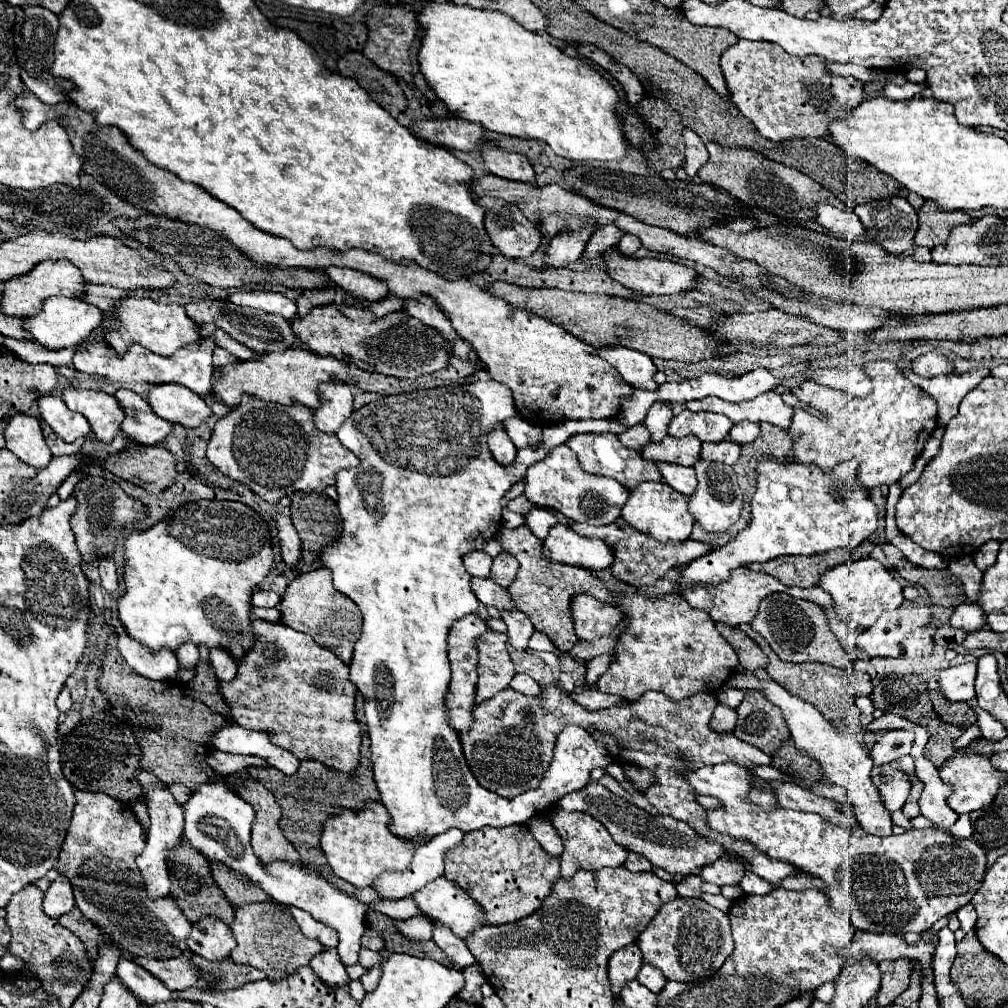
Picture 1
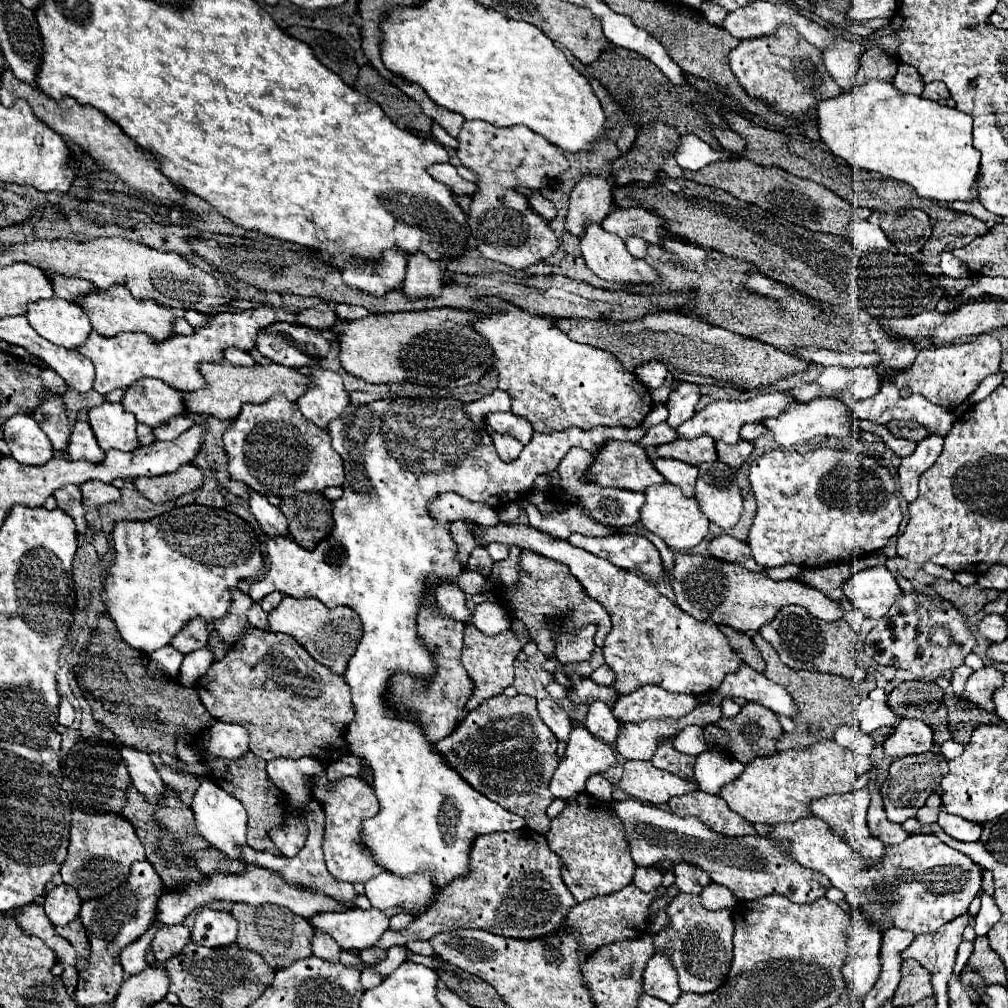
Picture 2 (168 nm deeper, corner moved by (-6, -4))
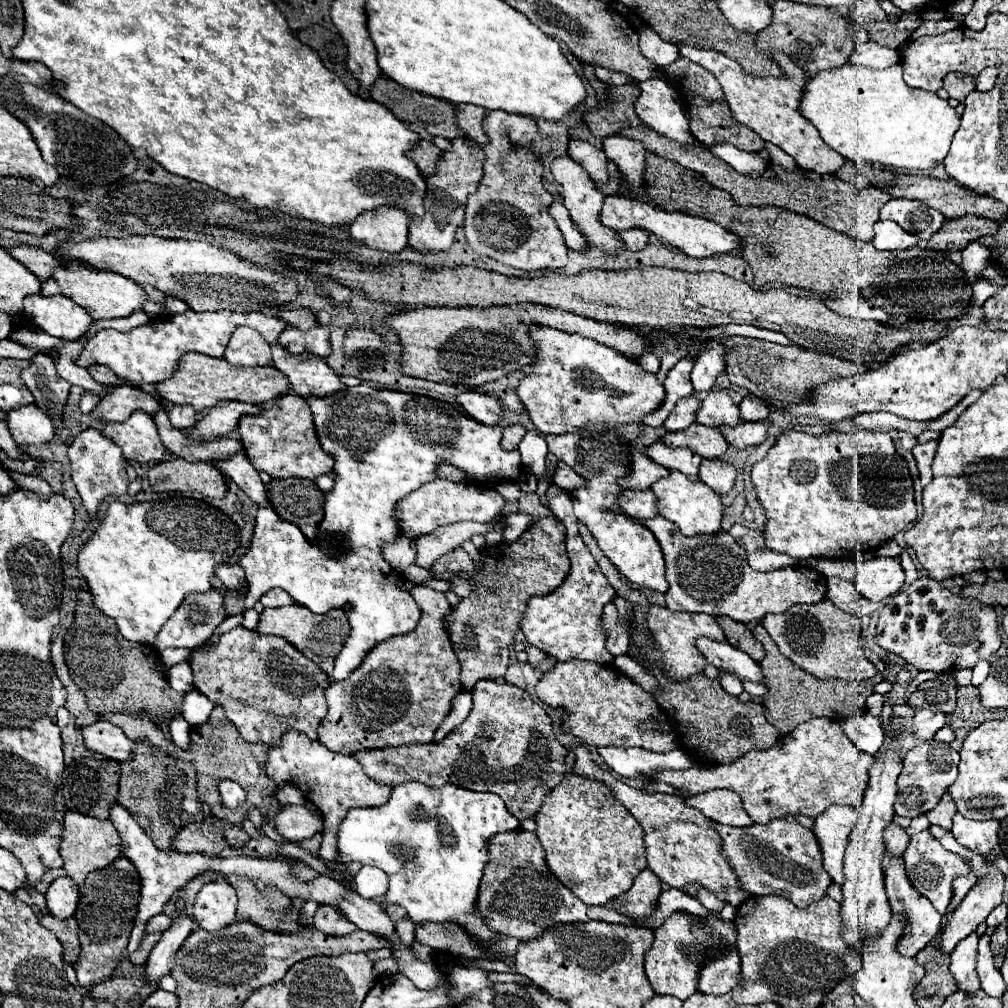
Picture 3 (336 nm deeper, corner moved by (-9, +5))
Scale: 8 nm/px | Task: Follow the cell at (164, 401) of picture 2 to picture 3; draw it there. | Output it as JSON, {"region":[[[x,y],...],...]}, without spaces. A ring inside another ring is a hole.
{"region":[[[124,384],[116,386],[108,396],[104,396],[90,416],[100,422],[124,422],[136,410],[156,414],[160,408],[160,400],[154,394],[146,394],[138,386]]]}

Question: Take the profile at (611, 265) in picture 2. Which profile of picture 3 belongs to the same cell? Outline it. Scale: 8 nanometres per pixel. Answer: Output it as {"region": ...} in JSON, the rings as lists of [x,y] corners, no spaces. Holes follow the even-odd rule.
{"region":[[[562,154],[558,156],[554,162],[552,162],[552,174],[556,178],[556,182],[562,186],[562,204],[568,208],[572,220],[578,224],[578,228],[584,232],[584,236],[588,238],[588,242],[592,246],[598,246],[598,248],[606,248],[608,252],[616,254],[618,250],[624,248],[624,244],[620,242],[618,234],[610,228],[604,228],[598,220],[598,214],[600,214],[600,208],[602,208],[602,200],[604,200],[604,194],[596,190],[594,182],[590,180],[590,176],[584,172],[584,168],[580,168],[580,164],[576,164],[568,154]]]}

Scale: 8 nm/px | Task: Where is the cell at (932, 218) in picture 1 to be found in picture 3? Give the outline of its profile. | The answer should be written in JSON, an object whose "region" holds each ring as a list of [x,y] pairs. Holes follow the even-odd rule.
{"region":[[[964,216],[958,220],[946,220],[942,230],[936,232],[928,240],[930,250],[938,252],[952,252],[952,250],[964,250],[970,242],[978,240],[980,236],[996,234],[998,224],[988,218],[978,216]]]}

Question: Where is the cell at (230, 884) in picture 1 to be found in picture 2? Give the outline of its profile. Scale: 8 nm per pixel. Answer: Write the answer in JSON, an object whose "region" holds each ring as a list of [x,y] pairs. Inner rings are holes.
{"region":[[[209,847],[207,851],[195,853],[195,857],[197,857],[197,867],[205,875],[211,875],[211,873],[217,873],[217,871],[223,871],[223,873],[243,873],[243,871],[249,869],[243,861],[231,861],[221,851],[217,851],[213,847]]]}

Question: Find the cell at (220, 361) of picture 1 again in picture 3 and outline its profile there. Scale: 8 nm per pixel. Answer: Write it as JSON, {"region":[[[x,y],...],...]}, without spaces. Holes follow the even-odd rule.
{"region":[[[236,328],[224,352],[224,360],[232,366],[270,366],[270,346],[254,328]]]}

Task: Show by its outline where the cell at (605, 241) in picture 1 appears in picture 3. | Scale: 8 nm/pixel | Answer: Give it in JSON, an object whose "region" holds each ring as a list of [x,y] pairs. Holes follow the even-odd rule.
{"region":[[[606,196],[604,198],[602,210],[600,210],[600,222],[606,228],[612,228],[616,232],[624,232],[624,230],[630,230],[630,228],[648,230],[648,232],[656,234],[660,242],[670,244],[670,246],[682,250],[684,254],[688,254],[692,258],[708,258],[708,256],[720,254],[720,252],[738,252],[740,242],[742,242],[740,236],[724,230],[716,222],[686,216],[682,212],[664,212],[664,210],[654,208],[652,204],[648,204],[644,200],[624,198],[624,196]]]}

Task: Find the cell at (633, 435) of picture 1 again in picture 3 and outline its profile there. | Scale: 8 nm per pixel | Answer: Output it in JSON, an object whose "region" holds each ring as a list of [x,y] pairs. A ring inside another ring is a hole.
{"region":[[[696,396],[680,398],[676,402],[674,410],[670,412],[668,420],[664,422],[664,430],[666,432],[676,432],[676,430],[688,428],[692,422],[696,422],[696,412],[698,410],[700,410],[700,400]]]}

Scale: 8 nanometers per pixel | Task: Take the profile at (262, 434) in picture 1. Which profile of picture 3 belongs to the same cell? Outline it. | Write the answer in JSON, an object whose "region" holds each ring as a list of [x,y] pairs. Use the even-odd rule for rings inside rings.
{"region":[[[286,394],[268,404],[258,416],[242,416],[238,424],[246,456],[252,466],[272,478],[308,478],[316,480],[322,474],[332,474],[334,460],[316,440],[314,422],[308,404],[298,394]]]}

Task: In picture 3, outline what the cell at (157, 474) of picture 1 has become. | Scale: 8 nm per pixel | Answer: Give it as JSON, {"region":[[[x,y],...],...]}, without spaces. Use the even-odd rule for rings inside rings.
{"region":[[[172,458],[156,464],[148,472],[154,492],[200,492],[210,498],[224,498],[228,486],[220,470],[208,462],[188,462]]]}

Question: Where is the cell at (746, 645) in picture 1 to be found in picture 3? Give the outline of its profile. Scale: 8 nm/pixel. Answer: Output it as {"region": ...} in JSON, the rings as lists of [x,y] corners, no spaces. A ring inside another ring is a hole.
{"region":[[[718,616],[716,622],[718,622],[718,626],[724,630],[726,642],[730,642],[732,646],[744,650],[744,652],[746,652],[752,660],[756,660],[756,662],[760,662],[760,660],[764,658],[764,648],[762,648],[762,644],[752,636],[752,632],[750,632],[744,624],[740,624],[740,622],[736,622],[736,620],[730,620],[728,616]]]}

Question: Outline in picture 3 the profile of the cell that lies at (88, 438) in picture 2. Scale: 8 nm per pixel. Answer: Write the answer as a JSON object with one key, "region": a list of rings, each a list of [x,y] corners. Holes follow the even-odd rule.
{"region":[[[88,428],[80,432],[74,442],[68,446],[68,458],[72,468],[72,482],[76,484],[76,490],[88,510],[88,514],[96,514],[98,504],[102,498],[110,494],[126,494],[128,490],[128,476],[126,476],[126,462],[122,458],[122,452],[112,440],[102,436],[98,430]]]}

